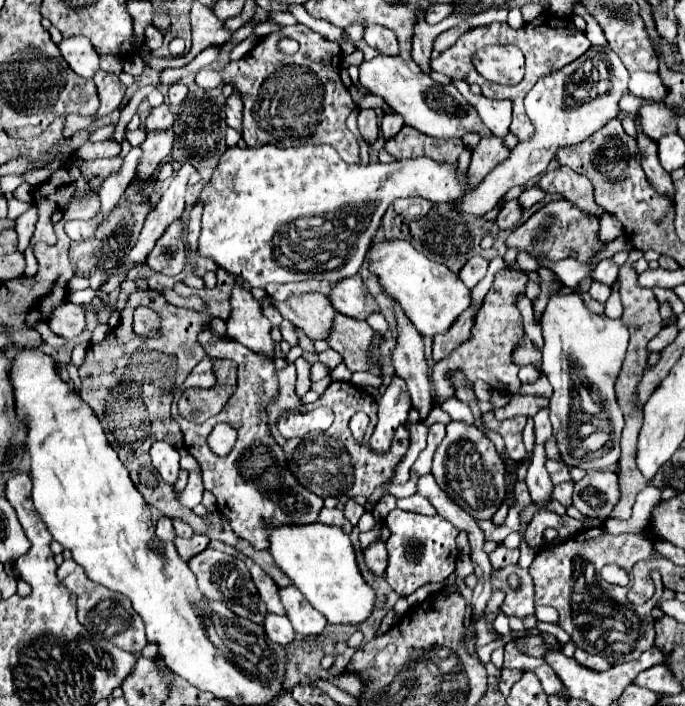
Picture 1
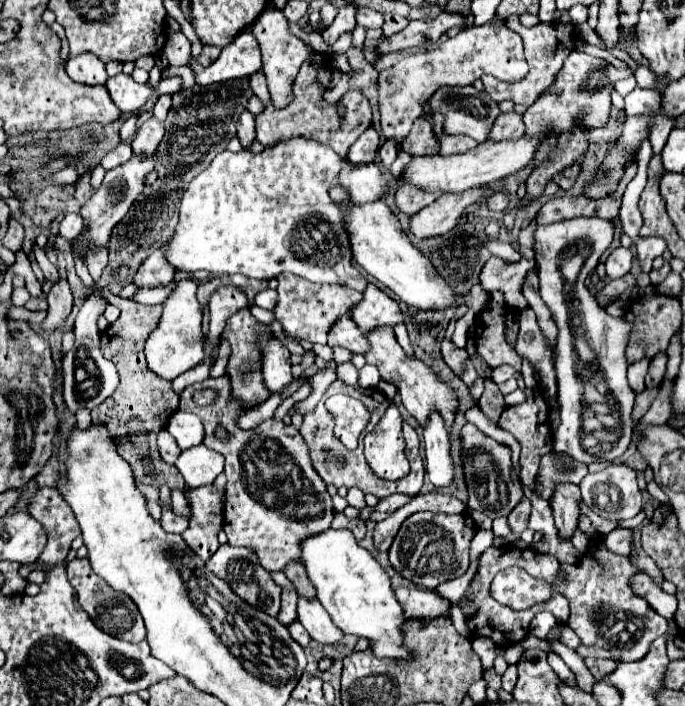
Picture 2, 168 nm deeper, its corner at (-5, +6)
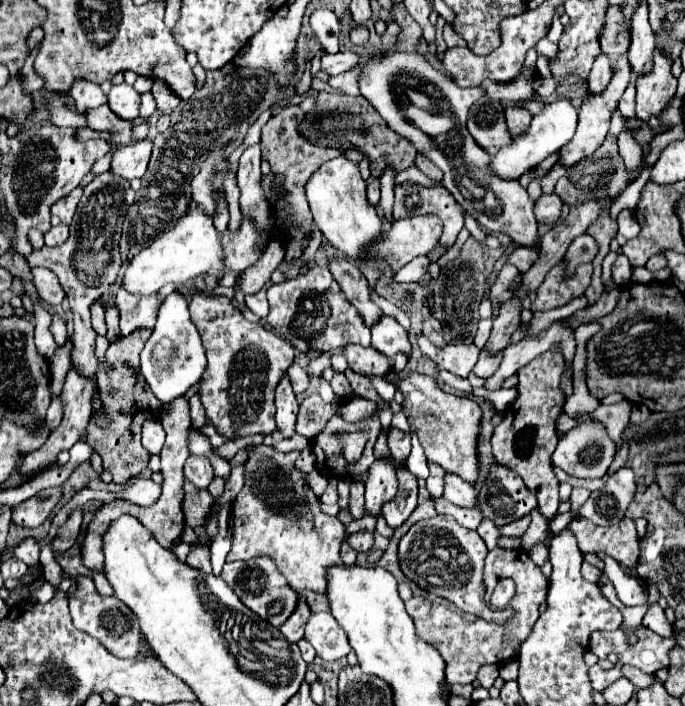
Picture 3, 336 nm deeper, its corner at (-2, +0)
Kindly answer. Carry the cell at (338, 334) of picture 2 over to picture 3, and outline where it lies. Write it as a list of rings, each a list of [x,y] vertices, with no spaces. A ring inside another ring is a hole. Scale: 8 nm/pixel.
[[[346,344],[346,348],[342,348],[342,354],[348,360],[348,366],[358,374],[386,376],[392,366],[390,358],[374,352],[374,348],[362,348],[360,344]]]

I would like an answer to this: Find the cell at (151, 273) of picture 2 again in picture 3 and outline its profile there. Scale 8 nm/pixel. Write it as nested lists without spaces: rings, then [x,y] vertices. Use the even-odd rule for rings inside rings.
[[[120,288],[116,294],[116,306],[120,310],[120,332],[122,336],[128,336],[136,328],[154,328],[160,298],[158,294],[130,296],[130,292]]]

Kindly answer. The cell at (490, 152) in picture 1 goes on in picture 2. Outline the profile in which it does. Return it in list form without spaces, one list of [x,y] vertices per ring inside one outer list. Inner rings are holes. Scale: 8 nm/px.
[[[507,112],[507,114],[499,114],[489,134],[489,140],[497,142],[497,140],[509,140],[509,138],[521,138],[521,134],[525,134],[523,116],[517,112]]]

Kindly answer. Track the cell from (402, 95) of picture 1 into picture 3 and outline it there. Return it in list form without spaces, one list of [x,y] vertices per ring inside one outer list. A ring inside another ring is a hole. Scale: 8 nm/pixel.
[[[486,96],[470,108],[468,130],[490,156],[494,156],[500,146],[512,142],[504,122],[504,106]]]

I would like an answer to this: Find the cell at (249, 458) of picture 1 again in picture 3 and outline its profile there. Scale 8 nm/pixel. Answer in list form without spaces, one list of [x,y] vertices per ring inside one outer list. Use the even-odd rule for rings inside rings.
[[[246,448],[246,480],[232,502],[232,548],[226,560],[250,560],[270,556],[278,572],[296,592],[326,592],[326,566],[342,564],[340,546],[344,524],[320,510],[320,500],[306,482],[306,472],[294,466],[300,452],[278,452],[276,448]]]

